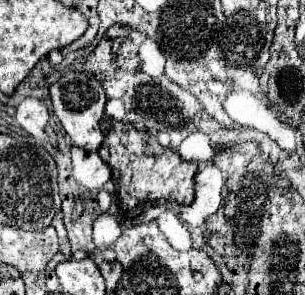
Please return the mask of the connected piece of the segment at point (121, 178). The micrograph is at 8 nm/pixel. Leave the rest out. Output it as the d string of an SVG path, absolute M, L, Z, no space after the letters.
M104 115L102 133L104 141L98 155L112 167L114 183L118 189L120 205L124 211L142 205L142 201L174 199L180 205L190 205L194 201L194 175L196 163L184 161L172 147L162 147L156 137L144 129L136 129L132 123L114 121Z

